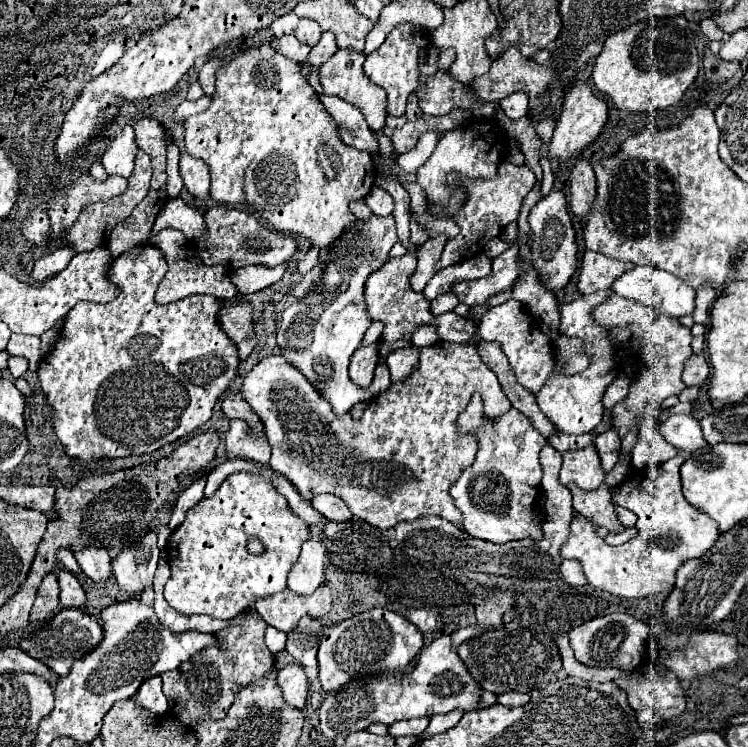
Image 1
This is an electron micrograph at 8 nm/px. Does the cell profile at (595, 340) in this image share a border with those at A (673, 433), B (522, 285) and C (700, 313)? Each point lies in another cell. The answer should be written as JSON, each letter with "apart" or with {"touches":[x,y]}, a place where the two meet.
{"A":"apart","B":{"touches":[559,320]},"C":"apart"}

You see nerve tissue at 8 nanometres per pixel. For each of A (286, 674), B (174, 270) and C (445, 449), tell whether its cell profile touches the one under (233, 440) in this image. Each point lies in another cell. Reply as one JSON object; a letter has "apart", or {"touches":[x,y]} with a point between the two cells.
{"A":"apart","B":"apart","C":{"touches":[270,447]}}

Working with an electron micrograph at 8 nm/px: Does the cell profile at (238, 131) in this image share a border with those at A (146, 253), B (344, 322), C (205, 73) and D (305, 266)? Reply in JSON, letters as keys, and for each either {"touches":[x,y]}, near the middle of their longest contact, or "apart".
{"A":"apart","B":{"touches":[340,236]},"C":{"touches":[215,77]},"D":{"touches":[317,246]}}

